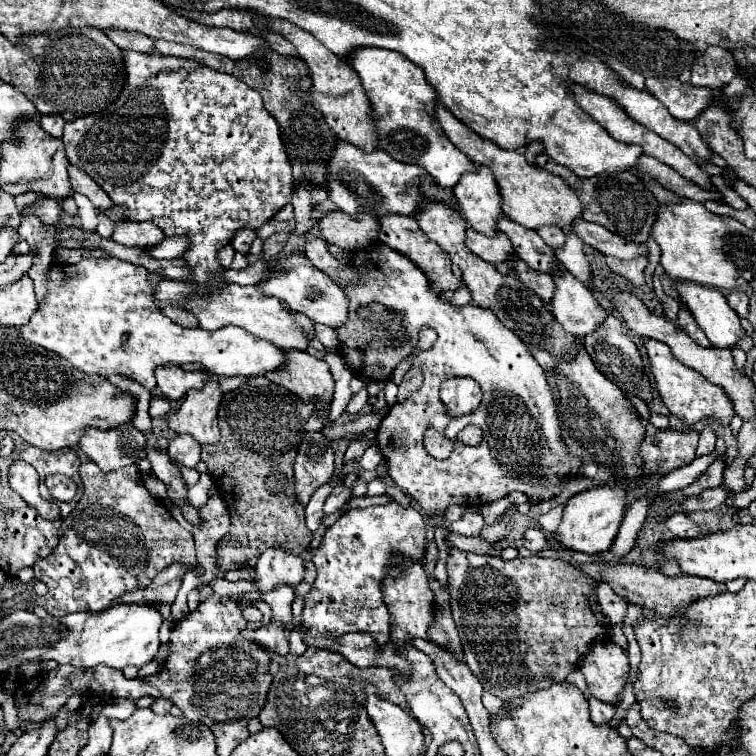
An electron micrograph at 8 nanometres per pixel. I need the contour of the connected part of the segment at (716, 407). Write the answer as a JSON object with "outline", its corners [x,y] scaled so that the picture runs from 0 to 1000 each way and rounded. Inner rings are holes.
{"outline":[[[852,447],[852,458],[854,458],[857,471],[860,471],[862,495],[870,505],[870,519],[873,519],[878,534],[884,537],[886,548],[897,550],[907,563],[918,563],[934,553],[944,553],[955,563],[966,561],[966,556],[971,550],[971,537],[968,537],[966,524],[952,511],[942,508],[929,495],[923,495],[921,489],[897,479],[881,455],[876,455],[870,450]]]}

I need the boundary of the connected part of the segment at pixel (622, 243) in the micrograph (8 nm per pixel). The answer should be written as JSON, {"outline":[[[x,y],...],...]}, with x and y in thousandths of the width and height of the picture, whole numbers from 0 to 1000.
{"outline":[[[765,288],[759,294],[759,307],[767,312],[767,317],[778,325],[783,325],[786,331],[802,336],[802,339],[812,339],[820,344],[833,344],[833,341],[844,341],[844,339],[857,339],[857,328],[852,323],[841,323],[825,315],[817,315],[817,310],[810,310],[807,304],[775,294],[770,288]]]}

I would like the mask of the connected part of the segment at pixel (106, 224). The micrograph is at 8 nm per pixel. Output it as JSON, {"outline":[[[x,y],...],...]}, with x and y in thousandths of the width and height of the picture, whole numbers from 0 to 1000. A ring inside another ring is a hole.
{"outline":[[[130,283],[130,302],[127,307],[135,312],[135,315],[146,315],[148,312],[148,291],[140,286],[140,283]]]}

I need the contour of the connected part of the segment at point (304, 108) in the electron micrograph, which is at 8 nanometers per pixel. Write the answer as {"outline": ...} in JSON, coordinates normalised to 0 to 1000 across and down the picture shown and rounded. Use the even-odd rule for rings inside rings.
{"outline":[[[206,53],[204,56],[206,69],[212,69],[214,74],[233,74],[233,77],[246,77],[246,79],[257,79],[267,87],[275,87],[280,93],[291,93],[299,98],[312,101],[315,106],[325,108],[331,116],[341,119],[349,130],[352,146],[365,156],[365,161],[370,164],[370,177],[373,177],[373,188],[378,193],[381,209],[386,214],[386,243],[389,249],[402,246],[402,243],[413,243],[413,246],[426,246],[431,249],[431,217],[439,209],[442,193],[447,188],[444,177],[431,167],[431,159],[426,156],[426,151],[410,138],[405,135],[402,127],[394,127],[389,122],[389,108],[394,111],[394,119],[410,119],[410,103],[405,103],[405,82],[399,82],[397,77],[381,77],[381,74],[370,74],[362,66],[352,66],[352,77],[357,82],[357,93],[344,93],[341,85],[336,85],[333,79],[317,79],[317,82],[307,82],[296,74],[288,71],[278,71],[278,69],[267,69],[257,61],[241,61],[241,58],[225,58],[220,53]]]}

